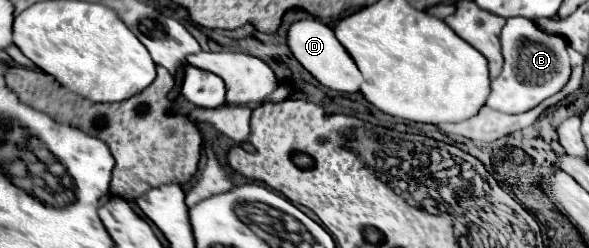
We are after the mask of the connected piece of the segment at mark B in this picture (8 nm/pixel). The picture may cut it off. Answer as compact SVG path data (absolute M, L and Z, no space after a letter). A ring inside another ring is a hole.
M508 18L506 26L502 28L500 42L504 54L504 70L490 82L490 96L486 100L490 108L506 114L528 112L544 98L560 92L568 82L570 62L566 54L566 42L560 36L542 32L528 18Z

